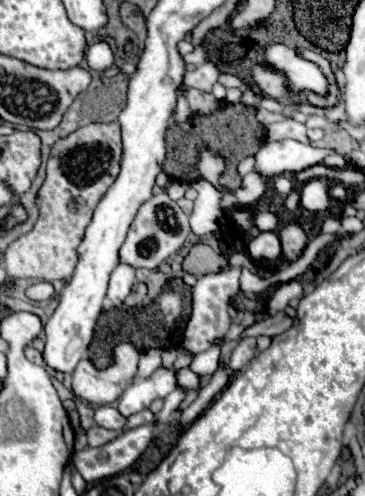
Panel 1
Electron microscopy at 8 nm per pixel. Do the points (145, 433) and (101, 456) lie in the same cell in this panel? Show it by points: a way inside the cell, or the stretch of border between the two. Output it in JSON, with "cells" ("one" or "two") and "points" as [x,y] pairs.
{"cells":"one","points":[[103,452]]}

